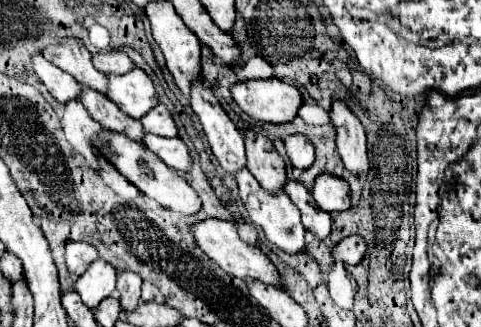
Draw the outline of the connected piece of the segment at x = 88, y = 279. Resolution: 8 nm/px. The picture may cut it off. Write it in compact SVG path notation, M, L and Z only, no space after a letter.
M99 258L87 268L85 274L79 276L79 280L75 282L75 290L81 294L81 300L89 308L97 308L103 298L115 292L115 282L117 270L103 258Z

